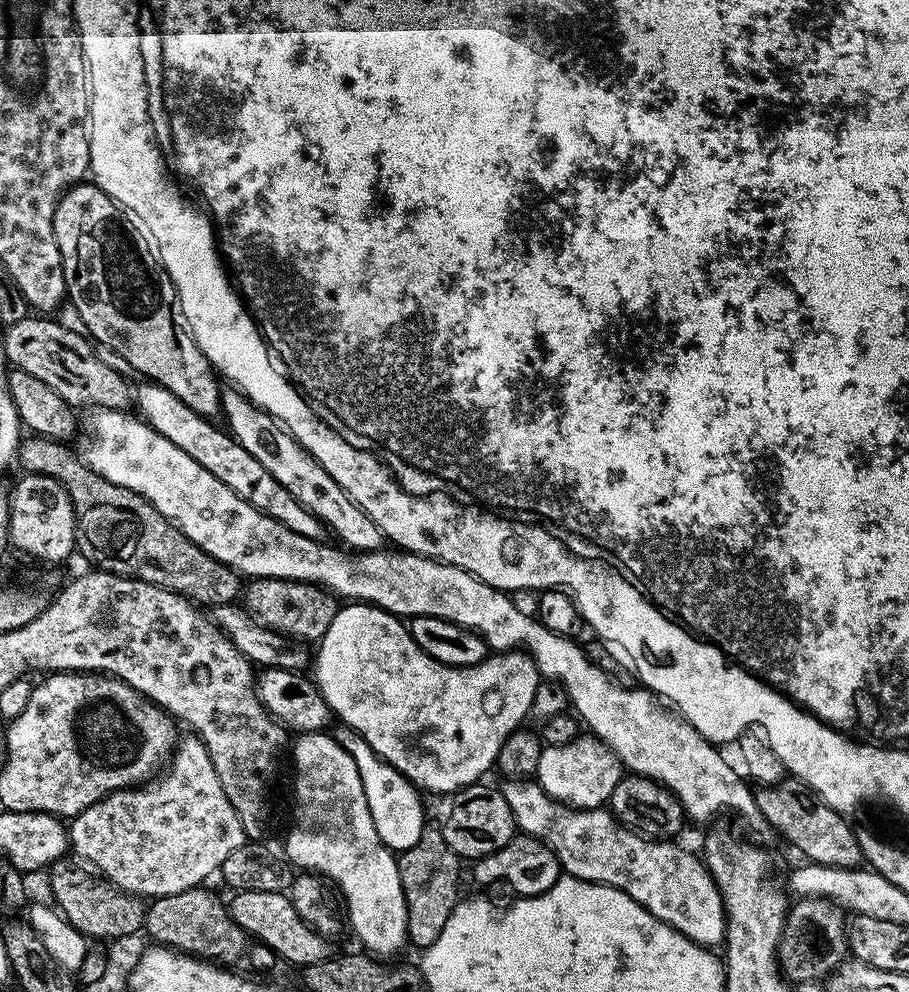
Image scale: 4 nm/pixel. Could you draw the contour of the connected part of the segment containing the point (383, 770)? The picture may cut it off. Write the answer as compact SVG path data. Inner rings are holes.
M343 726L337 729L334 732L336 741L348 751L350 758L354 758L358 766L358 774L366 790L366 802L370 806L378 838L382 838L384 845L392 849L393 853L405 852L407 848L414 846L414 842L418 842L422 830L426 827L424 804L420 801L421 793L401 772L394 770L394 766L390 766L378 754L374 754L374 750L370 750L370 746L355 730Z

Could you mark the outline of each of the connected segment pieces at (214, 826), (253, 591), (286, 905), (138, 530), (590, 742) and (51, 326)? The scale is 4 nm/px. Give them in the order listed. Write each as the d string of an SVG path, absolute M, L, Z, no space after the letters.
M188 734L181 744L179 741L171 753L167 768L155 782L111 792L94 806L82 810L79 816L71 817L68 828L71 851L89 860L93 865L88 864L103 879L136 898L173 896L182 894L182 890L201 887L207 881L204 879L207 876L215 877L229 854L234 854L234 850L246 842L244 824L234 806L230 806L230 798L226 798L222 790L214 762L210 762L210 754L199 736Z
M252 578L243 589L242 607L259 624L281 636L291 636L301 642L318 642L326 630L330 630L330 622L334 622L334 614L342 604L333 592L327 592L318 584L286 578Z
M237 891L230 900L230 911L234 922L242 930L246 930L255 940L272 949L282 960L293 966L303 966L322 962L333 955L329 937L319 936L314 929L308 928L298 918L298 910L294 910L292 900L283 892L242 892Z
M35 434L29 435L27 438L21 439L20 450L18 453L18 464L21 464L25 473L32 473L34 475L48 475L50 478L56 479L65 487L69 492L70 502L73 504L73 512L76 515L76 541L75 551L81 552L86 559L89 560L89 565L95 566L102 572L113 572L119 576L128 576L131 580L145 580L150 582L154 586L162 586L163 588L169 588L172 592L176 592L179 596L184 596L186 599L195 602L197 605L215 606L218 604L231 604L241 595L242 592L242 577L239 572L234 571L232 568L228 568L222 562L218 562L214 558L210 558L210 554L206 554L198 546L194 546L194 542L190 542L190 538L186 538L186 534L182 534L180 531L170 523L166 518L162 518L162 514L158 514L158 510L154 510L154 506L146 498L142 498L138 494L134 494L134 490L126 490L122 486L118 486L114 482L108 482L106 478L102 478L94 470L90 470L88 465L84 463L83 459L79 455L76 456L67 448L67 443L59 440L53 440L46 436L37 436Z
M591 734L577 735L568 744L541 747L535 781L550 798L574 808L599 808L607 805L622 777L619 758Z
M29 314L22 322L14 322L3 329L2 343L6 346L8 362L12 368L34 374L50 390L54 390L70 406L93 404L93 409L127 409L130 404L130 384L123 380L104 360L92 353L93 345L87 335L66 330L56 318L41 318Z

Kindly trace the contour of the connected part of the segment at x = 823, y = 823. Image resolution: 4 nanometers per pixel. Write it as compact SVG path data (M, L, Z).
M785 778L775 787L761 787L759 791L755 793L756 805L765 823L781 832L804 858L831 868L861 867L864 855L856 837L857 829L851 828L844 821L847 819L815 795L807 784L795 778Z

